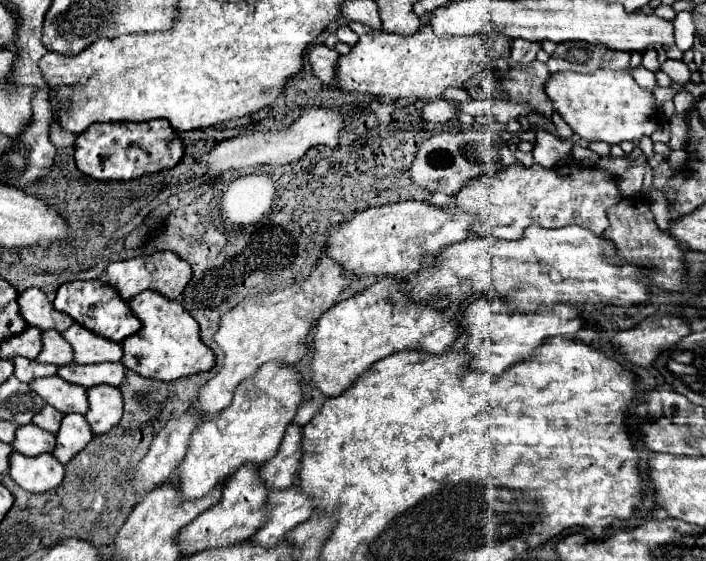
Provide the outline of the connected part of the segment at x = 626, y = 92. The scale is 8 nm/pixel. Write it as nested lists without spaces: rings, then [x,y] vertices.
[[[598,70],[594,74],[556,72],[548,78],[544,90],[554,104],[554,112],[564,118],[574,134],[588,142],[638,142],[642,136],[652,136],[656,130],[656,106],[652,92],[642,90],[634,82],[630,70]]]

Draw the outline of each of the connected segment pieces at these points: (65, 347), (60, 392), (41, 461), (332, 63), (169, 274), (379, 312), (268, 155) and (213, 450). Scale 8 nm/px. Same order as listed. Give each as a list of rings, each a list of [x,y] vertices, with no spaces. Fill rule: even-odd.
[[[54,330],[42,332],[42,344],[44,344],[42,352],[36,358],[38,362],[46,362],[54,366],[72,364],[72,348],[60,332],[54,332]]]
[[[48,376],[48,378],[36,378],[30,382],[30,388],[50,406],[54,406],[62,414],[78,412],[86,414],[88,410],[88,396],[86,388],[78,384],[70,384],[62,380],[60,376]]]
[[[12,452],[8,474],[20,488],[28,492],[48,492],[62,482],[64,466],[52,454],[28,458],[20,452]]]
[[[316,44],[308,50],[308,60],[312,66],[312,74],[316,78],[320,78],[322,84],[326,86],[334,86],[336,82],[336,60],[338,60],[338,52],[324,46],[324,44]]]
[[[156,252],[150,256],[142,256],[142,258],[134,258],[134,260],[122,260],[122,262],[110,262],[106,268],[106,282],[110,286],[114,286],[114,290],[122,296],[122,300],[132,300],[136,294],[144,292],[144,290],[156,290],[162,296],[176,300],[186,284],[192,278],[192,268],[188,262],[180,260],[174,252]]]
[[[386,276],[364,292],[338,302],[320,316],[312,338],[312,382],[326,398],[334,398],[348,390],[352,382],[374,362],[390,354],[400,350],[442,354],[458,340],[458,336],[460,328],[452,324],[452,320],[442,312],[412,304],[406,296],[400,294],[400,276]],[[388,298],[392,300],[388,302]]]
[[[306,108],[302,112],[302,118],[296,120],[290,128],[270,130],[270,132],[260,132],[260,130],[244,132],[236,138],[218,142],[208,154],[204,154],[200,158],[200,162],[206,164],[216,174],[244,170],[248,166],[278,166],[280,156],[304,156],[308,148],[318,146],[318,144],[336,146],[342,126],[344,126],[344,120],[338,112],[334,112],[330,108]]]
[[[264,364],[250,380],[244,380],[234,390],[230,408],[218,416],[204,420],[190,436],[184,460],[172,474],[182,500],[198,500],[214,486],[222,484],[244,464],[264,464],[270,460],[282,442],[286,426],[294,420],[302,402],[300,374],[286,364]]]

